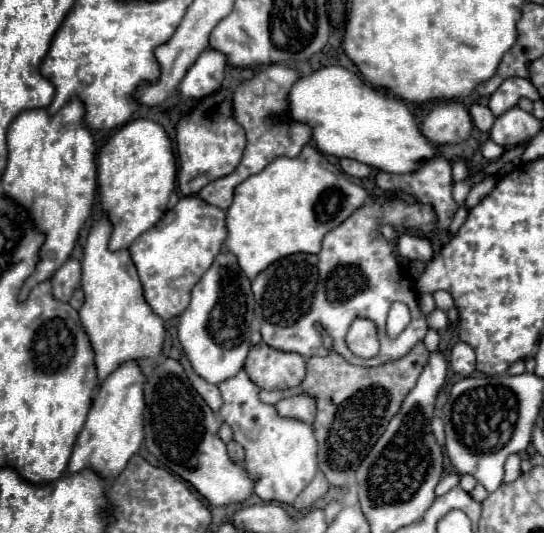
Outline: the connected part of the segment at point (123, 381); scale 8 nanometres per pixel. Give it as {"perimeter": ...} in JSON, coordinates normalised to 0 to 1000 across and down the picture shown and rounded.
{"perimeter":[[[252,675],[226,679],[215,694],[208,694],[186,720],[171,747],[171,762],[160,777],[156,799],[142,818],[123,886],[145,886],[153,878],[178,882],[189,897],[211,897],[233,871],[233,863],[256,844],[263,829],[263,724],[270,705],[263,702]]]}

